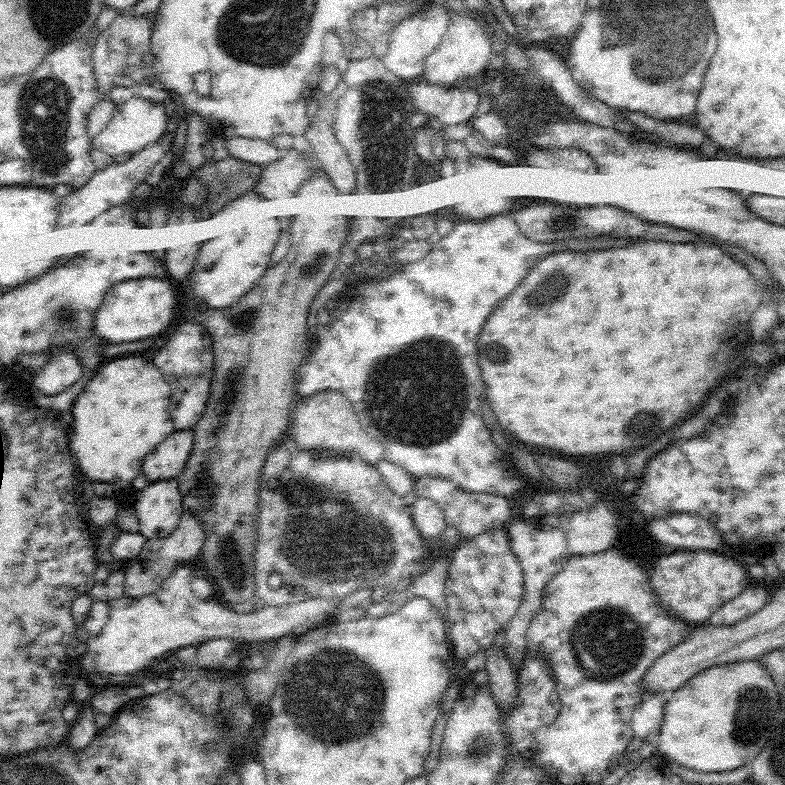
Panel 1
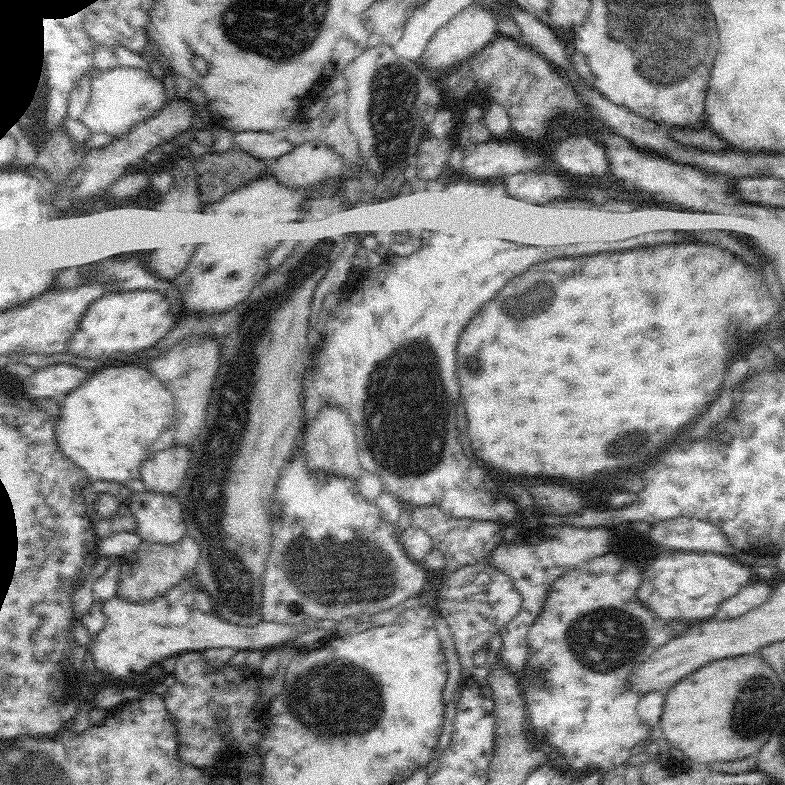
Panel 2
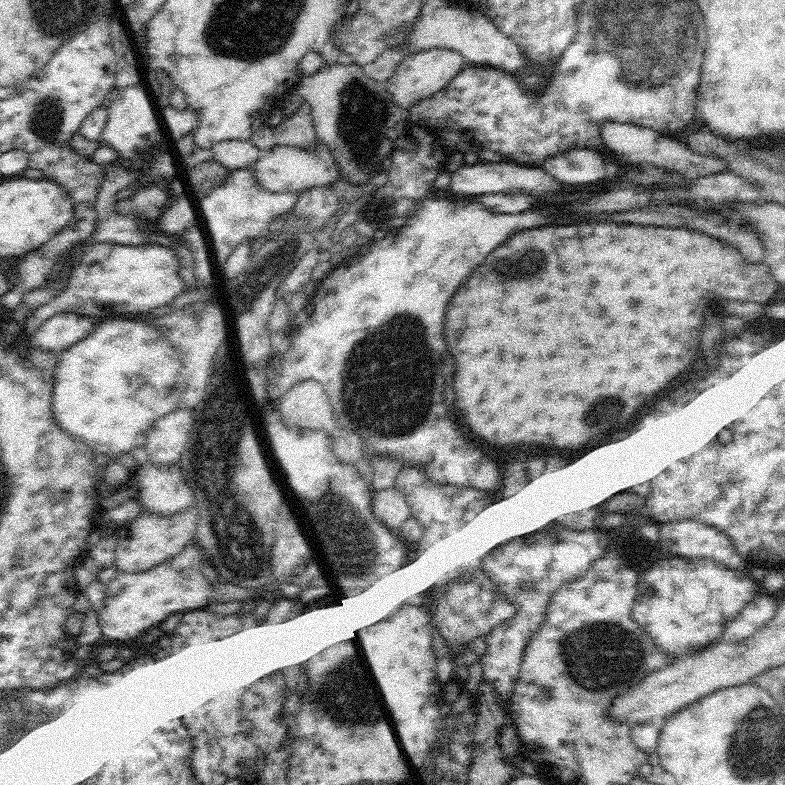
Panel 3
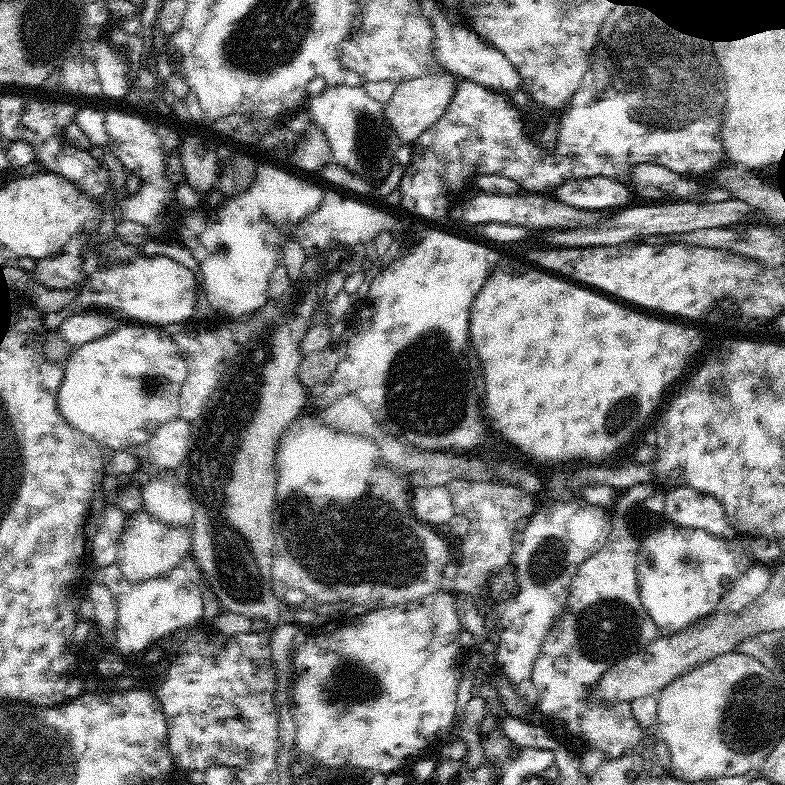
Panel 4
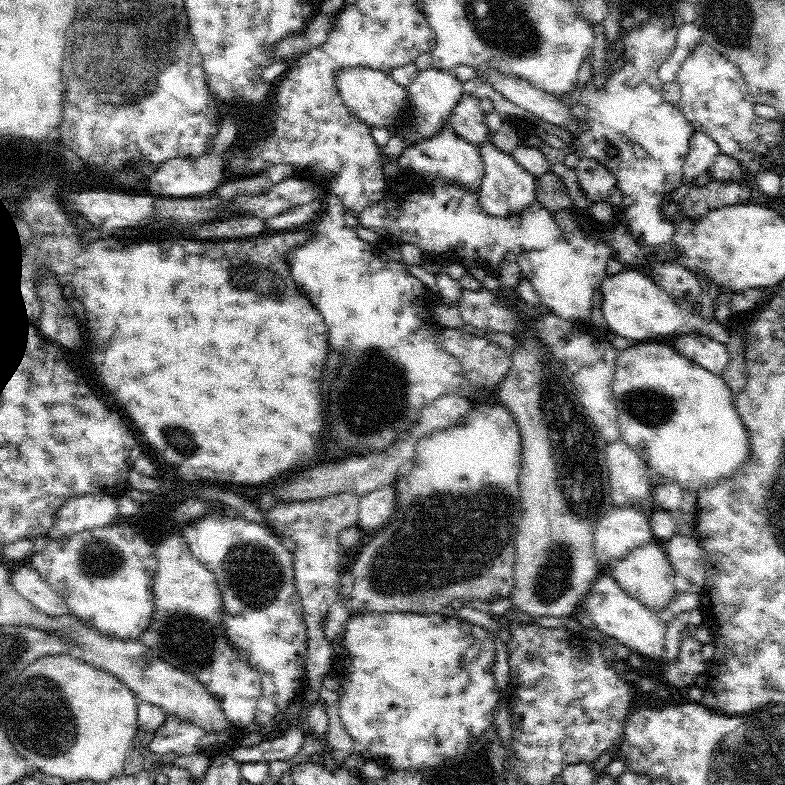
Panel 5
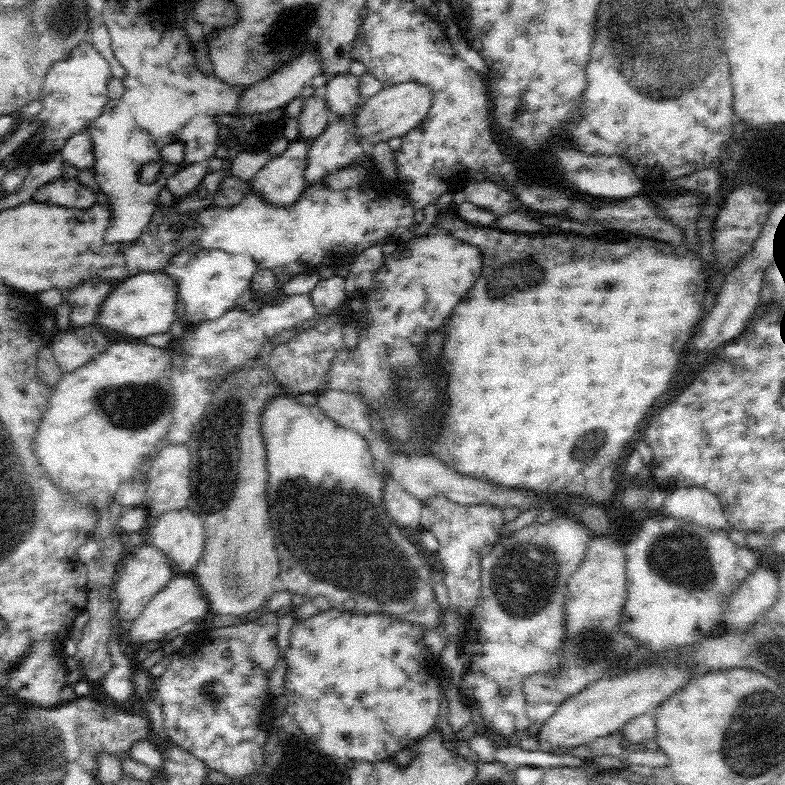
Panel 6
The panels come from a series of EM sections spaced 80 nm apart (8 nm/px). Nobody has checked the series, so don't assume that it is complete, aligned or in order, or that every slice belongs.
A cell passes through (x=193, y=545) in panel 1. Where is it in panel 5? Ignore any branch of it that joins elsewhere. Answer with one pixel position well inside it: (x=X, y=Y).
(x=645, y=573)

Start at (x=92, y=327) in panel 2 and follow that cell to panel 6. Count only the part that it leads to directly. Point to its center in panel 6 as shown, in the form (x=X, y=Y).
(x=146, y=305)

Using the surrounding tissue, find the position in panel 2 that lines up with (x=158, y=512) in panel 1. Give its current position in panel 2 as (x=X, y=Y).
(x=159, y=516)

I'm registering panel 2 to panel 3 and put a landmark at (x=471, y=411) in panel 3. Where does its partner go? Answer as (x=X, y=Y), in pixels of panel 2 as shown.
(x=479, y=453)

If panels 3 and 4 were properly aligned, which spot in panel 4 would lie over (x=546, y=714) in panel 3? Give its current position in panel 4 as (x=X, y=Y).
(x=560, y=685)

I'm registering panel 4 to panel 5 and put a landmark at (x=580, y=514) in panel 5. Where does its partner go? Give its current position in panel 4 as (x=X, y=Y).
(x=210, y=502)

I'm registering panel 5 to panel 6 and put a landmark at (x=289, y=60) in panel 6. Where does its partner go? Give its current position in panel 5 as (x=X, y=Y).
(x=496, y=53)

